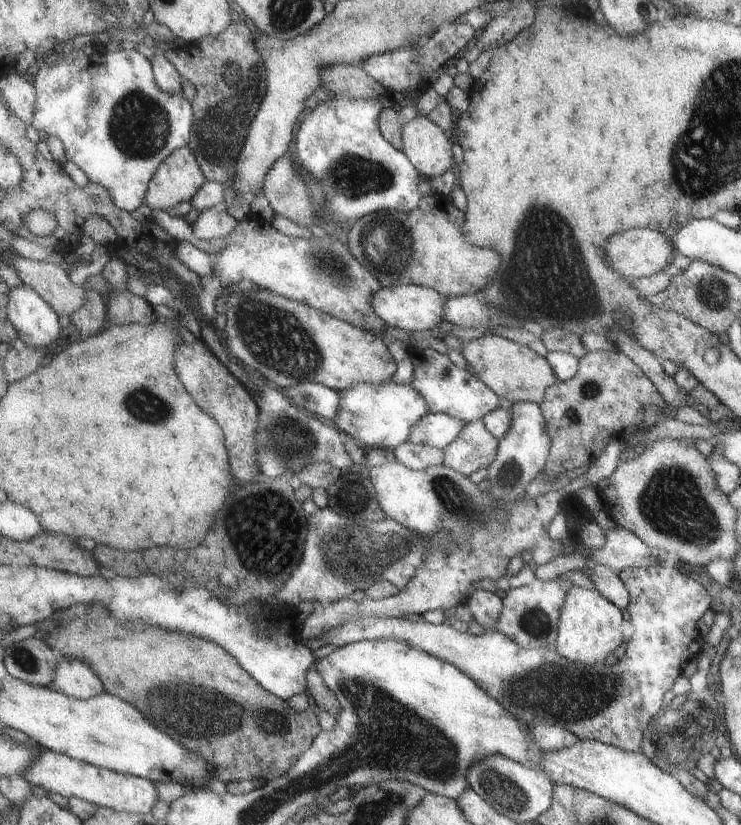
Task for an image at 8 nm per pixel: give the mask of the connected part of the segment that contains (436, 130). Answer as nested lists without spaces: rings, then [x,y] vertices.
[[[417,116],[407,122],[403,128],[403,142],[403,152],[411,158],[417,170],[421,170],[425,180],[433,180],[455,168],[453,142],[429,116]]]

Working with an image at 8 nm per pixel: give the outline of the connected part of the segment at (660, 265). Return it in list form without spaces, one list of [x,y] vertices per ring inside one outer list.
[[[637,228],[637,230],[615,234],[613,238],[609,238],[605,242],[603,248],[605,248],[603,256],[607,258],[611,268],[615,268],[617,272],[621,272],[627,278],[649,278],[653,274],[659,274],[677,256],[677,250],[675,250],[671,238],[665,232],[651,230],[651,228]]]

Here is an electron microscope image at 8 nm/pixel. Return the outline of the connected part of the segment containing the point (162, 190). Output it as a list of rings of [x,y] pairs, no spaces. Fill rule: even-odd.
[[[181,148],[171,154],[157,170],[147,194],[147,206],[151,210],[169,210],[177,204],[191,202],[207,184],[207,176],[197,162],[193,150]]]

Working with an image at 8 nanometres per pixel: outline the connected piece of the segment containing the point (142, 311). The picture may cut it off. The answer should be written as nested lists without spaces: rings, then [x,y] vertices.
[[[129,290],[109,294],[109,326],[133,326],[133,324],[145,324],[153,326],[157,324],[153,304],[147,298],[135,296]]]

